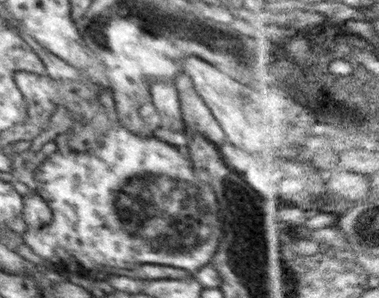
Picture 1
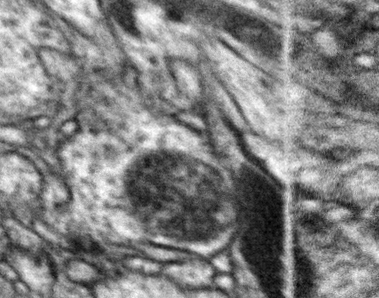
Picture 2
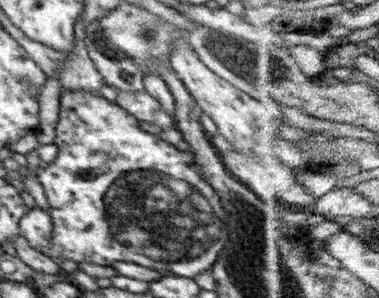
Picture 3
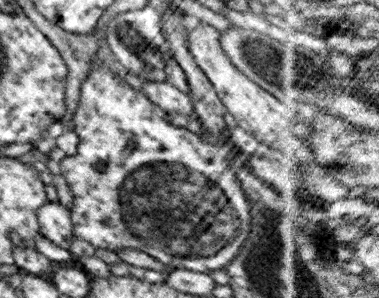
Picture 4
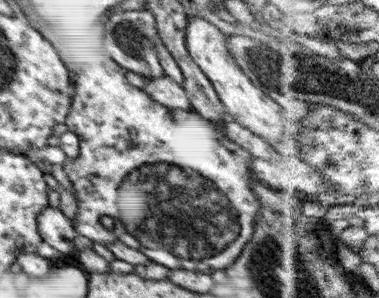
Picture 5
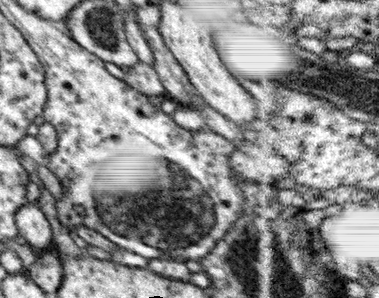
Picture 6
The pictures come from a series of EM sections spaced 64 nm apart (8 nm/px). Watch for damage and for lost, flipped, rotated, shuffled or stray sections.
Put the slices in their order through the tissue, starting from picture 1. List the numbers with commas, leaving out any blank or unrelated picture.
1, 2, 3, 4, 5, 6

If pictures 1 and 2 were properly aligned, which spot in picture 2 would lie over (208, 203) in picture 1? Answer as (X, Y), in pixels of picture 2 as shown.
(226, 189)

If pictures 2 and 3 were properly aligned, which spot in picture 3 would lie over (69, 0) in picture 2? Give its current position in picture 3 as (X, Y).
(43, 24)

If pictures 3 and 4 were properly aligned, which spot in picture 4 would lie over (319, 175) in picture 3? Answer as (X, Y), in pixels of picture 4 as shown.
(339, 176)

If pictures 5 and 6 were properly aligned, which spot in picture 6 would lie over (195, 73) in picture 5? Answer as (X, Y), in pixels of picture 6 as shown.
(171, 63)

